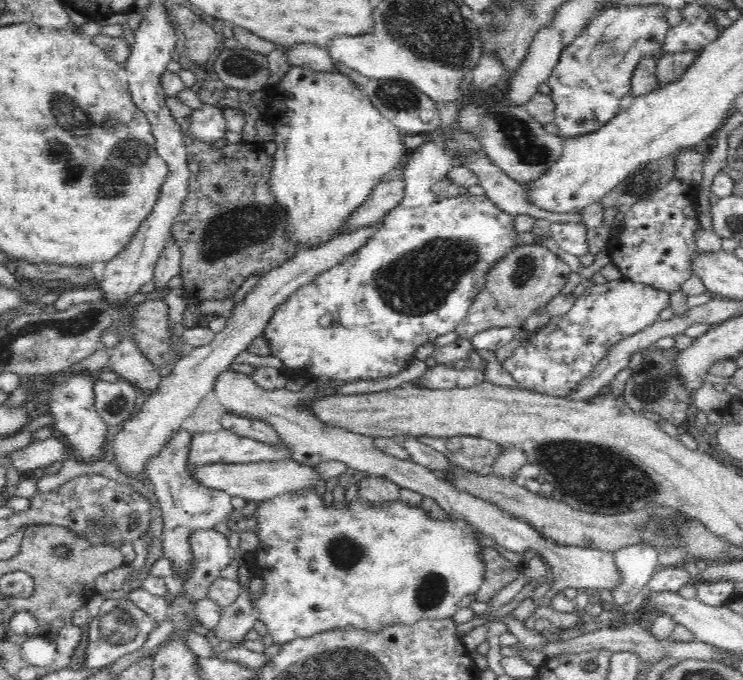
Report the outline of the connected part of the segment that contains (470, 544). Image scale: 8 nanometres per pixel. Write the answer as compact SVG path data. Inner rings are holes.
M308 483L299 489L286 489L276 493L266 500L256 501L254 506L254 518L256 518L256 534L259 540L258 548L252 552L244 553L242 560L244 565L252 573L253 578L262 580L262 588L258 596L250 592L251 607L258 618L268 627L268 633L272 635L275 643L280 645L288 644L296 639L314 636L318 632L334 630L334 628L344 628L344 626L357 626L366 630L378 630L386 624L392 622L418 622L426 618L448 618L454 616L462 608L469 607L477 601L482 586L487 580L487 548L482 546L482 531L470 521L459 519L458 517L432 518L430 512L419 504L408 504L406 501L384 501L374 503L370 499L346 500L336 502L329 495L322 495L316 490L316 483Z

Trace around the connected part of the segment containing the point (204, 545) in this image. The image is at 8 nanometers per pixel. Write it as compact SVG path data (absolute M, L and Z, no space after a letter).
M192 529L185 538L187 546L198 563L192 579L186 580L180 593L188 605L207 600L210 586L220 577L221 571L230 564L232 550L229 540L216 529Z

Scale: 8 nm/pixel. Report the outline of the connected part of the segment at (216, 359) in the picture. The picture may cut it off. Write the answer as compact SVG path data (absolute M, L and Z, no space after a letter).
M378 220L357 226L320 248L296 251L283 265L278 265L261 275L260 280L244 299L234 305L225 328L216 333L214 340L208 346L192 348L190 355L176 362L172 372L164 376L160 390L148 402L144 402L139 413L133 415L130 421L124 422L124 426L111 435L118 467L136 477L140 472L144 472L146 459L158 452L169 434L192 414L201 398L212 387L216 387L218 378L226 370L230 370L234 360L246 351L250 343L264 335L264 330L276 314L278 306L282 306L290 296L296 295L298 290L312 284L318 276L330 272L332 268L346 262L350 256L358 254L382 230L382 223L382 220Z

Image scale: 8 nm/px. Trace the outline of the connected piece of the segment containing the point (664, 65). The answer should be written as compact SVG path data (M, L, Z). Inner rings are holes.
M658 54L656 63L656 86L662 89L676 83L692 67L695 54Z

